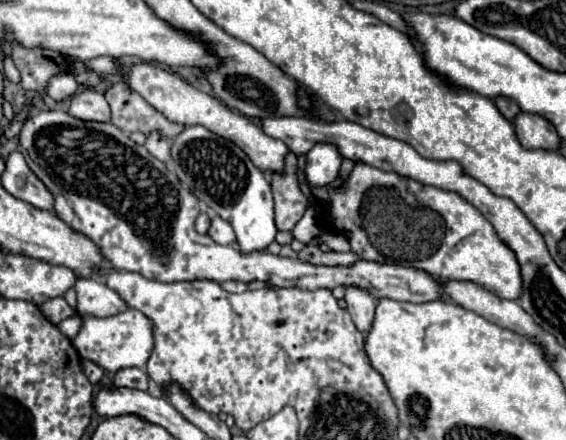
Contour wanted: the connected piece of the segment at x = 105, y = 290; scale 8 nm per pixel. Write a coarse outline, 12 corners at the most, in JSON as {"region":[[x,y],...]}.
{"region":[[76,276],[76,310],[102,318],[128,308],[104,282]]}

